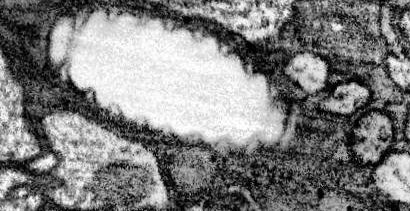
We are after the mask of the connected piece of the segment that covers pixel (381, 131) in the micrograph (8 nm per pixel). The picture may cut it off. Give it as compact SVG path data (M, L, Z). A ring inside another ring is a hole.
M368 111L352 129L350 151L358 163L376 165L380 155L390 149L392 139L394 129L388 115L380 115L380 111Z

